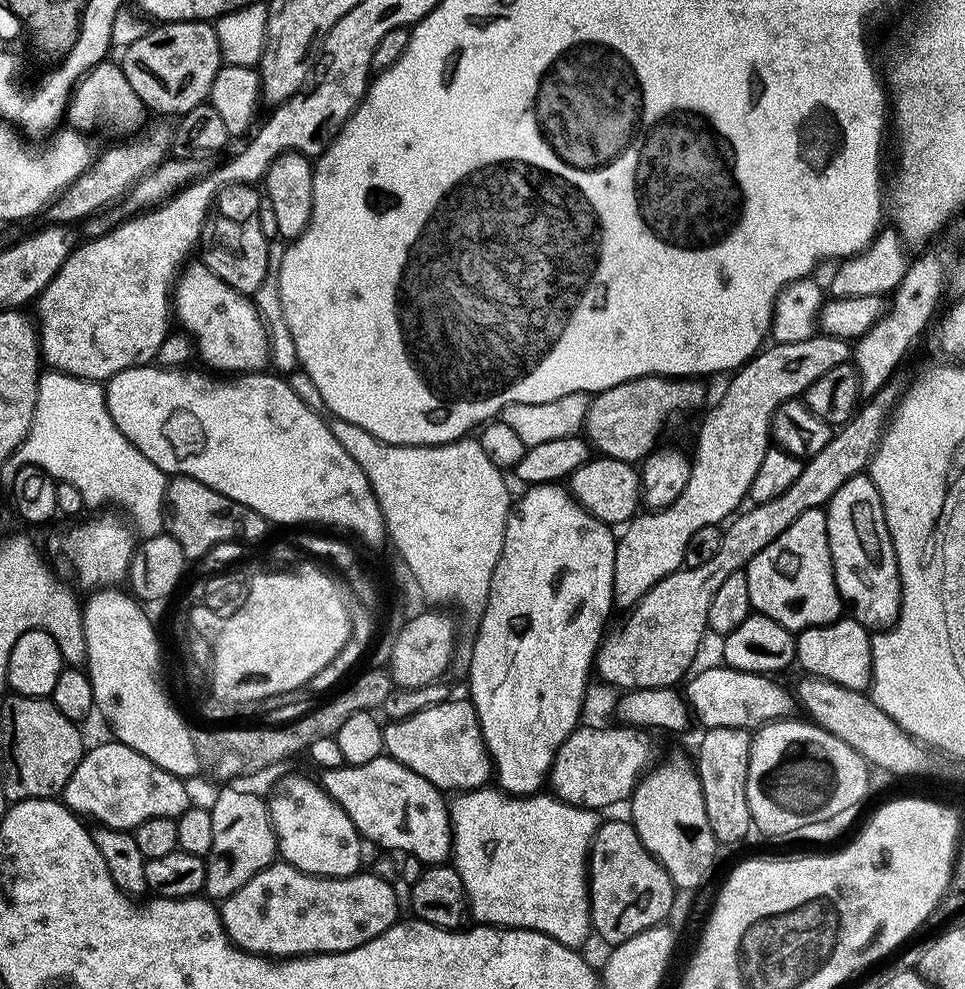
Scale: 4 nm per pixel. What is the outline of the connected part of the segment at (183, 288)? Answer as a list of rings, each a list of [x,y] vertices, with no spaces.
[[[192,262],[185,267],[174,288],[174,316],[185,328],[181,329],[190,337],[205,369],[216,374],[260,374],[269,367],[272,358],[269,328],[255,303],[226,286],[204,263]]]

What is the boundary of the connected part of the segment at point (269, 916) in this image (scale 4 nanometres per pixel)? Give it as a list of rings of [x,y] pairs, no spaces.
[[[277,862],[262,870],[254,882],[246,882],[238,894],[223,901],[220,917],[233,944],[252,956],[271,958],[277,962],[302,956],[333,956],[339,952],[353,952],[374,942],[398,923],[401,919],[400,900],[392,887],[389,881],[375,874],[327,880],[321,876],[308,876],[294,866]]]

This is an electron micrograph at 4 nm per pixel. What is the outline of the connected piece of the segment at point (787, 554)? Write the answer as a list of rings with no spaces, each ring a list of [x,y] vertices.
[[[825,509],[802,514],[778,542],[766,546],[766,550],[752,560],[746,571],[753,609],[759,615],[774,618],[774,622],[793,634],[808,628],[830,628],[845,615],[846,605],[836,581]]]

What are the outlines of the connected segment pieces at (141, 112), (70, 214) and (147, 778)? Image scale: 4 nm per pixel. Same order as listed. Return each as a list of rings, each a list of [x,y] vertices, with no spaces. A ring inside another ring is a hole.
[[[112,63],[99,64],[80,81],[67,115],[76,123],[73,125],[85,134],[92,134],[101,124],[104,128],[113,128],[120,136],[126,136],[122,138],[132,138],[145,131],[144,123],[150,119],[150,113],[145,108],[142,98],[134,94],[134,86],[130,86],[123,67],[119,63]]]
[[[149,131],[141,138],[133,142],[126,142],[122,148],[112,148],[104,157],[97,159],[92,169],[74,186],[70,186],[62,193],[59,200],[48,209],[46,213],[47,223],[52,226],[71,226],[70,224],[85,222],[91,217],[119,205],[137,183],[146,179],[153,171],[169,159],[168,147],[174,144],[173,137],[164,132]]]
[[[119,742],[112,744],[100,744],[96,749],[85,751],[84,760],[74,770],[74,778],[66,786],[62,800],[67,804],[71,812],[76,813],[81,818],[87,818],[89,821],[97,820],[96,824],[101,828],[110,828],[114,831],[135,833],[137,828],[152,819],[170,819],[179,820],[182,814],[186,814],[188,808],[193,807],[194,800],[188,793],[188,788],[183,779],[150,762],[142,754],[130,750],[130,746]]]

